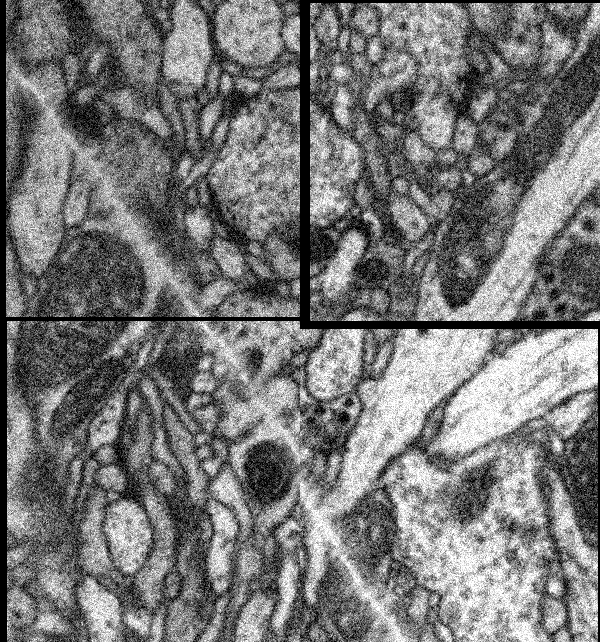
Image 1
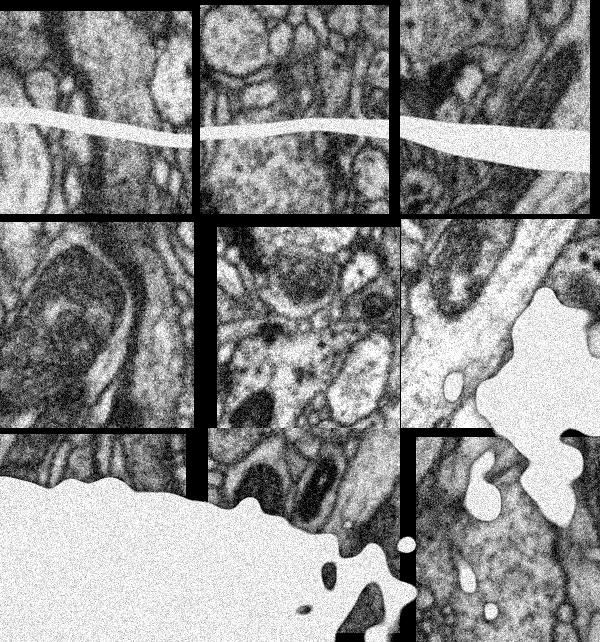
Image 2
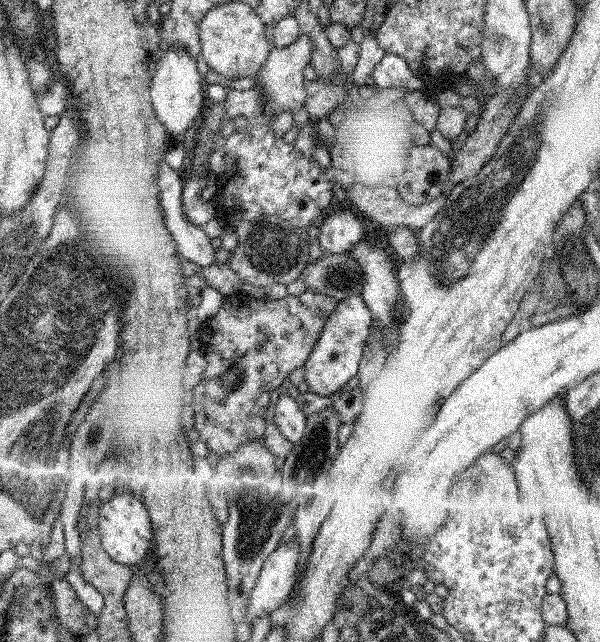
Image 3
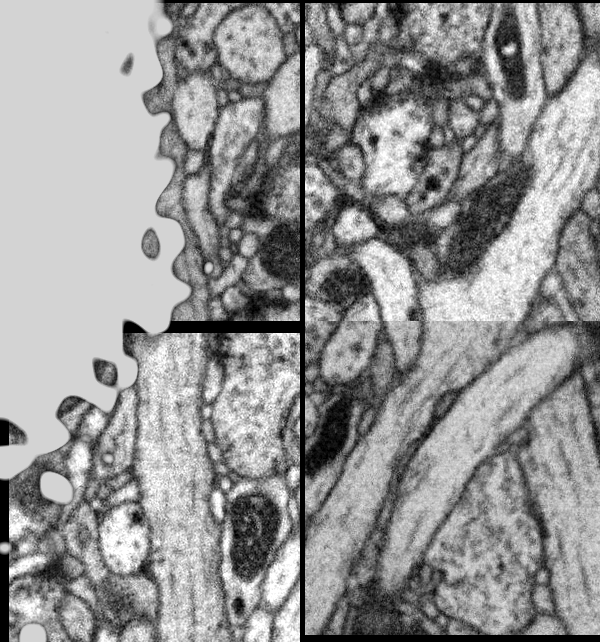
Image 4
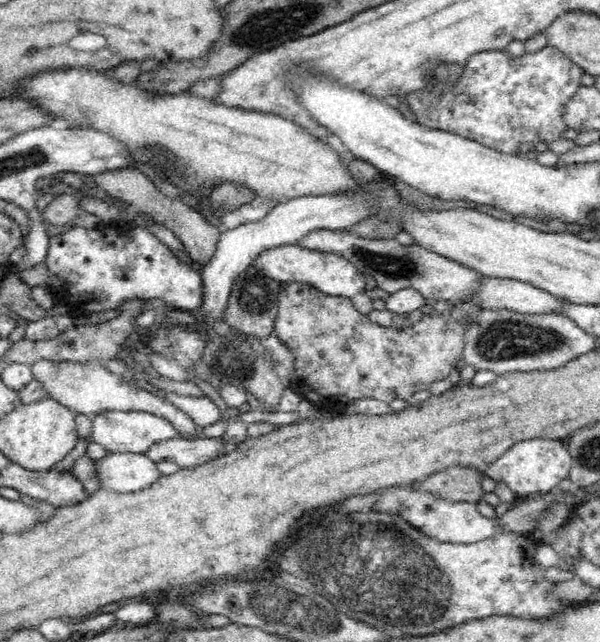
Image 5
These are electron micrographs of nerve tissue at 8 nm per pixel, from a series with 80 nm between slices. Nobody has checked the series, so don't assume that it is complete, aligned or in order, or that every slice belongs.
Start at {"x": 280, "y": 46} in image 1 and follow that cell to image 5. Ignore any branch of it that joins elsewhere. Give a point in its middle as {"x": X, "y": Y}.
{"x": 37, "y": 435}

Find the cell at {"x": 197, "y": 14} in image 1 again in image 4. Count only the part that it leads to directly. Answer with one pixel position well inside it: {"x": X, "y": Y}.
{"x": 196, "y": 106}

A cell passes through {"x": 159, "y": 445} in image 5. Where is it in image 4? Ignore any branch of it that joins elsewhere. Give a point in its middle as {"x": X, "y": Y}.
{"x": 197, "y": 188}

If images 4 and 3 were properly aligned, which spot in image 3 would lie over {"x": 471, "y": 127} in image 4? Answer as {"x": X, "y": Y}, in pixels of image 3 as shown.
{"x": 458, "y": 124}

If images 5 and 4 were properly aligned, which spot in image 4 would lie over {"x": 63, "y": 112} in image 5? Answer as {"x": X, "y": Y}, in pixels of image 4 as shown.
{"x": 552, "y": 128}

